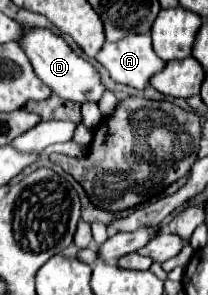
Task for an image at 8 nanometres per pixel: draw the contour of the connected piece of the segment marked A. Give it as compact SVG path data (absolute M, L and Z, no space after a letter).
M128 34L126 38L122 38L118 42L106 42L102 46L102 50L96 54L96 60L110 72L114 82L128 84L136 90L142 90L144 86L148 86L152 74L156 74L156 72L160 72L160 68L164 68L164 60L160 60L156 56L156 52L152 50L150 34Z

